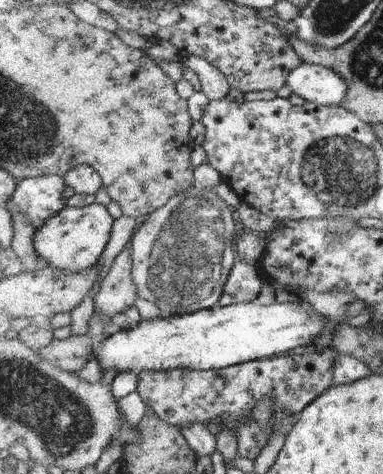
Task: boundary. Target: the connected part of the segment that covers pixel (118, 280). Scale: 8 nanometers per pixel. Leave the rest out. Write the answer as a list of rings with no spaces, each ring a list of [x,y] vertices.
[[[132,246],[126,248],[116,260],[112,271],[104,280],[97,295],[97,311],[105,319],[126,313],[139,300],[139,285],[134,279],[135,259]]]

